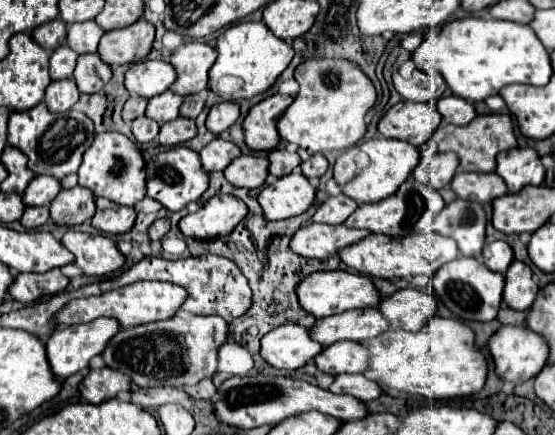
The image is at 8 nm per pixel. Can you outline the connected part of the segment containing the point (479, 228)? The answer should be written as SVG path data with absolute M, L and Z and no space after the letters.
M456 199L446 205L434 219L434 231L450 237L458 243L458 249L466 257L478 257L486 237L486 215L474 201Z

